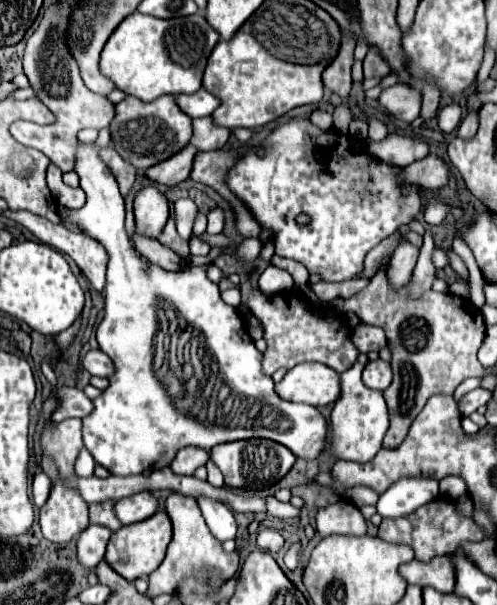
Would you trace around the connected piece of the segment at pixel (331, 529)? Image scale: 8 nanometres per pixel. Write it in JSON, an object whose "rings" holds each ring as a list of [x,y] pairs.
{"rings":[[[338,501],[334,505],[318,509],[316,531],[322,539],[336,535],[336,533],[340,533],[340,535],[364,535],[366,521],[354,503]]]}

